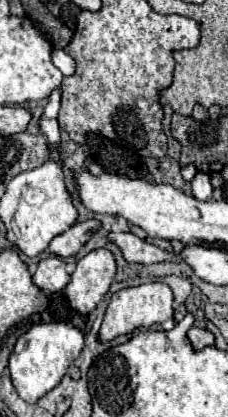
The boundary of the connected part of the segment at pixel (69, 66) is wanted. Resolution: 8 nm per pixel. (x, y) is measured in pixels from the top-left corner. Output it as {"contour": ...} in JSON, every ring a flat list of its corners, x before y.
{"contour":[[54,49,52,51,52,63,64,73,64,75,72,75,74,73,74,59,64,53,62,49]]}

